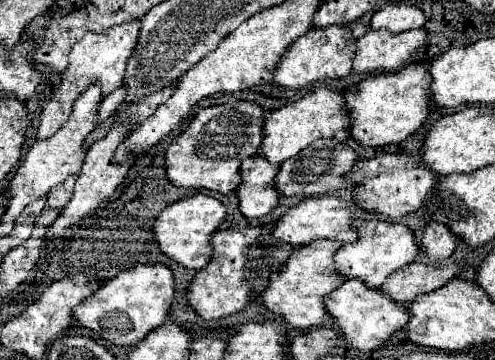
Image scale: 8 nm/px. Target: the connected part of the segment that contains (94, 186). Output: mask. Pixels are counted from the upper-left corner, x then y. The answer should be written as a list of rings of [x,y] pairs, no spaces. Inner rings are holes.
[[[116,126],[116,128],[112,128],[102,140],[98,140],[96,144],[92,144],[92,146],[88,148],[86,158],[84,158],[84,164],[82,164],[82,170],[80,170],[78,180],[76,180],[76,184],[74,184],[74,194],[72,194],[68,206],[66,206],[66,208],[60,212],[60,216],[56,218],[56,222],[54,222],[52,226],[48,226],[48,230],[46,230],[48,236],[44,238],[44,244],[50,244],[54,238],[60,238],[72,224],[76,224],[76,222],[82,220],[84,216],[92,214],[94,208],[96,208],[100,202],[104,202],[106,198],[110,198],[110,196],[114,194],[116,186],[126,178],[126,172],[128,172],[128,168],[130,168],[132,162],[128,160],[124,166],[116,166],[116,164],[112,162],[112,156],[114,156],[114,150],[118,148],[118,144],[124,140],[124,136],[126,136],[130,130],[132,130],[132,128]]]

